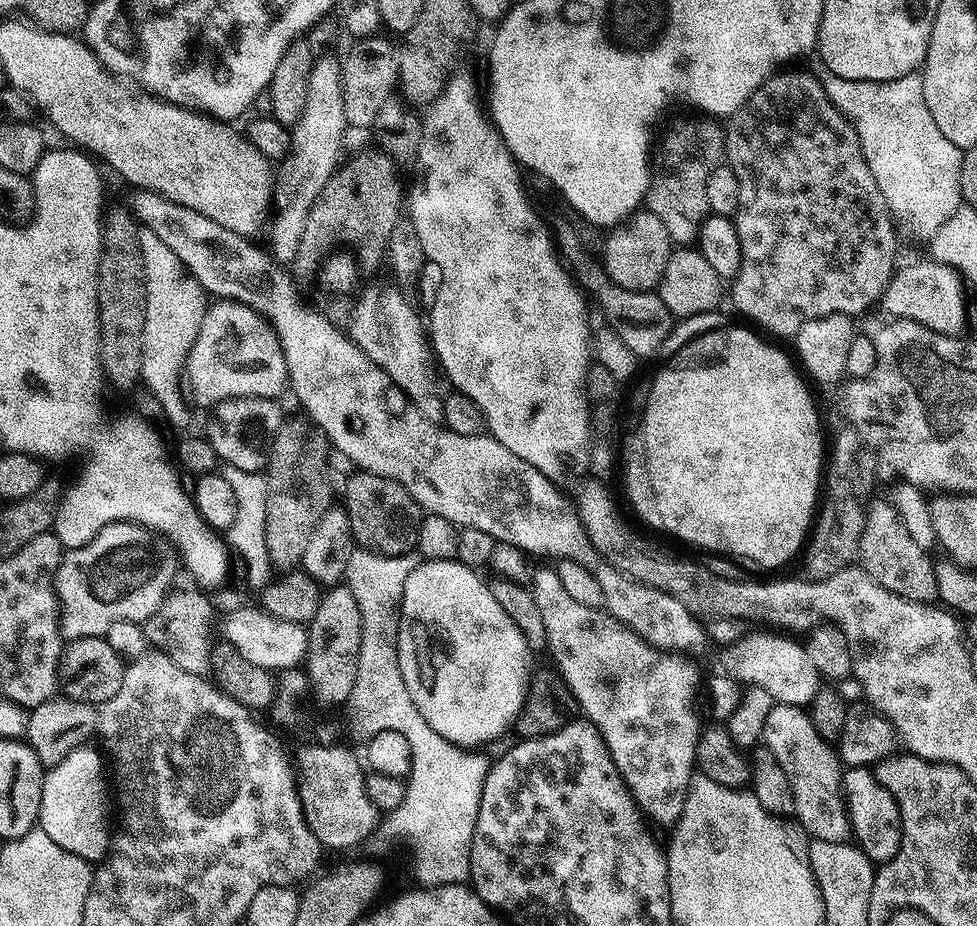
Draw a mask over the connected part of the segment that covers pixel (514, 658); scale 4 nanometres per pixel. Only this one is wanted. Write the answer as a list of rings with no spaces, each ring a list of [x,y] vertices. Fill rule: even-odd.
[[[424,560],[416,567],[410,574],[410,578],[406,578],[406,586],[402,590],[402,602],[400,603],[400,625],[398,626],[398,666],[402,666],[402,679],[406,681],[406,690],[410,690],[410,698],[414,698],[414,706],[418,706],[418,714],[422,714],[422,718],[426,718],[426,722],[430,722],[430,727],[433,730],[438,730],[438,734],[442,734],[442,738],[446,738],[452,744],[459,744],[462,748],[469,750],[475,749],[477,746],[484,746],[480,744],[488,744],[491,740],[496,740],[504,731],[513,727],[516,715],[522,710],[524,705],[524,695],[528,692],[528,685],[530,683],[530,675],[528,676],[528,655],[530,649],[526,642],[524,635],[516,626],[511,618],[506,614],[506,610],[502,610],[502,606],[498,606],[498,598],[494,598],[491,587],[480,577],[481,573],[475,568],[468,568],[465,564],[461,564],[459,560]]]

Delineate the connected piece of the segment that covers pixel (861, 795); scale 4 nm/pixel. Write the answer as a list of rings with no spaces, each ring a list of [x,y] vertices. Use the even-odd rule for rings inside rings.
[[[845,767],[842,772],[842,797],[850,825],[850,836],[854,844],[876,866],[894,858],[900,849],[902,835],[900,811],[896,805],[896,799],[876,781],[873,769]]]

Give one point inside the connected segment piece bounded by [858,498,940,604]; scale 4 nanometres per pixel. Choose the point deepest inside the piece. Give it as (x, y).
(887, 552)

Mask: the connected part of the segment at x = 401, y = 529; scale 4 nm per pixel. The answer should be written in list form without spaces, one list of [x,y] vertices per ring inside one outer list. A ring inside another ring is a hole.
[[[352,473],[343,481],[344,501],[342,507],[348,516],[352,539],[361,548],[368,548],[383,556],[397,556],[415,549],[418,530],[425,513],[420,503],[401,484],[378,474]]]

